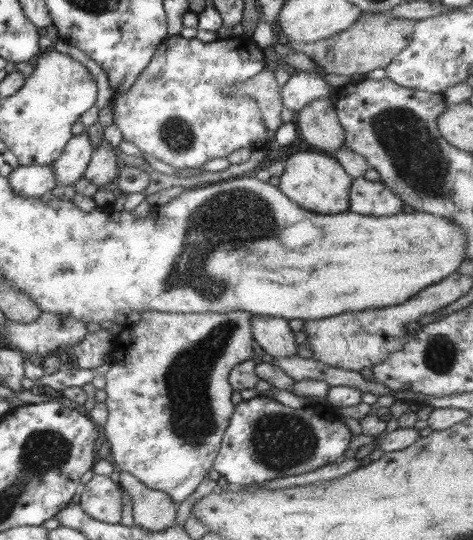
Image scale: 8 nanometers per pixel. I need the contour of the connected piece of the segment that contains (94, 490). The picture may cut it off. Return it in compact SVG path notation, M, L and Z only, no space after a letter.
M95 474L83 486L79 506L93 519L119 524L122 518L122 488L109 476Z

